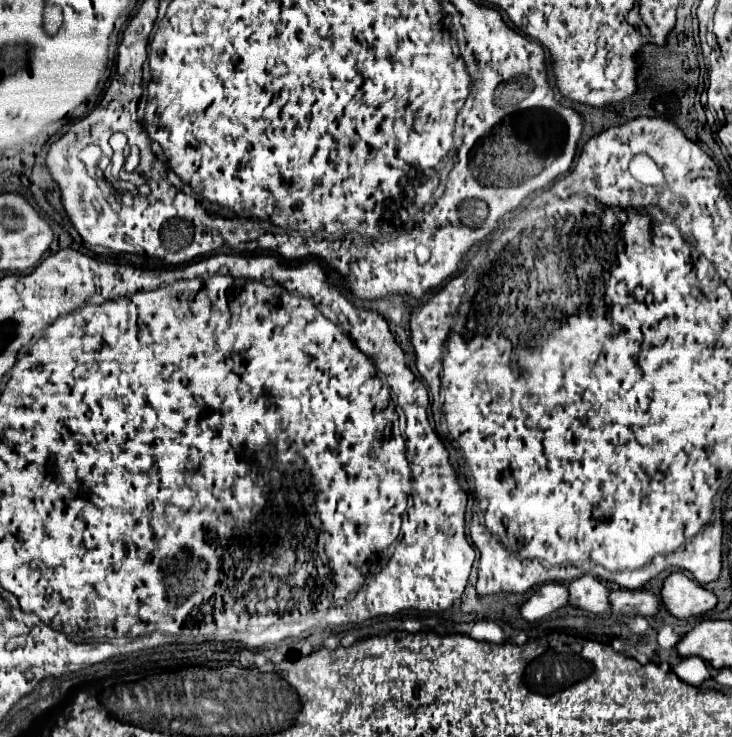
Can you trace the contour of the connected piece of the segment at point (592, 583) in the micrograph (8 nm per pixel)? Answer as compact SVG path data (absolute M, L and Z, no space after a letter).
M580 576L568 584L568 604L592 614L602 614L610 608L608 588L594 576Z

